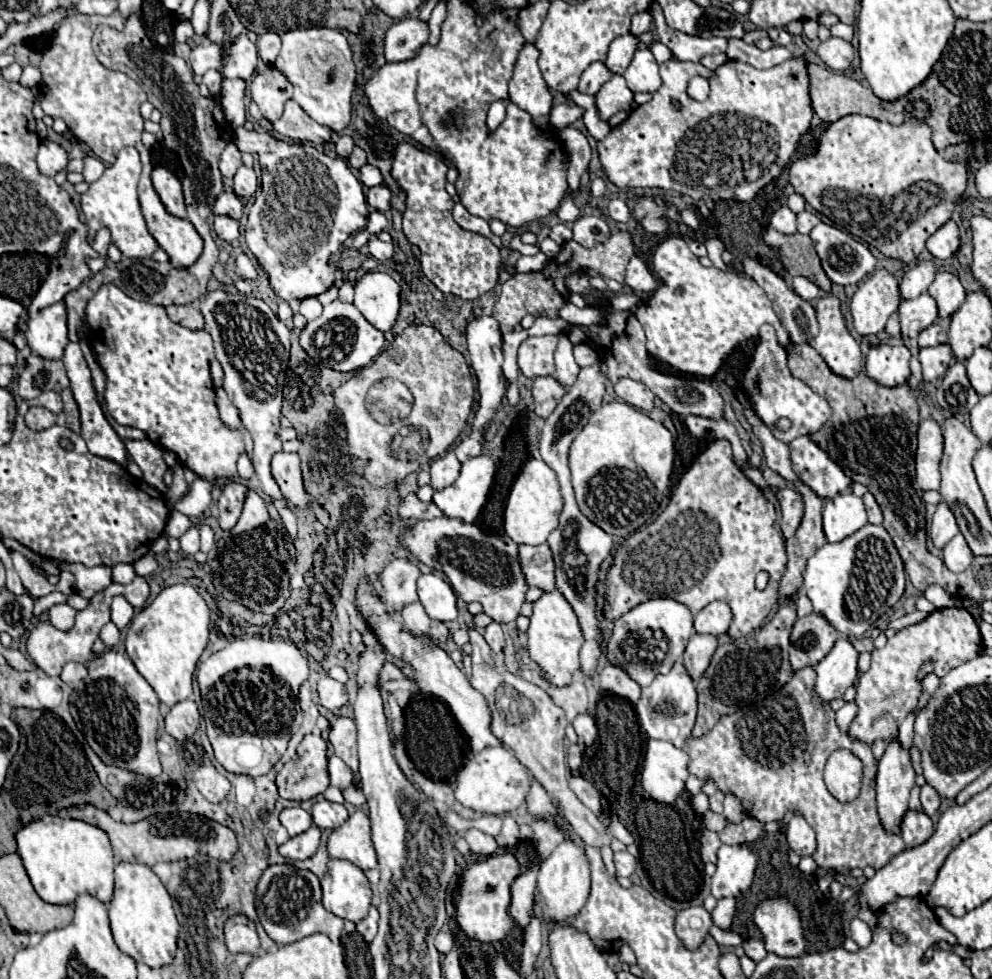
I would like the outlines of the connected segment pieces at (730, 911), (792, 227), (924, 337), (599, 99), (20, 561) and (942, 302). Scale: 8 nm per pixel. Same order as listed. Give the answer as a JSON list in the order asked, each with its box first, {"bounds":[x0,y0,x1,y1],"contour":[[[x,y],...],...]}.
[{"bounds":[714,897,736,930],"contour":[[[732,897],[720,898],[718,906],[714,908],[714,924],[726,930],[732,924],[732,916],[736,912],[736,901]]]},{"bounds":[770,204,796,234],"contour":[[[782,204],[774,214],[772,214],[772,222],[770,226],[778,232],[784,232],[784,234],[794,234],[796,232],[796,214],[786,206]]]},{"bounds":[918,324,948,346],"contour":[[[940,324],[928,326],[918,336],[918,344],[920,346],[938,346],[938,344],[944,344],[944,342],[948,342],[948,334]]]},{"bounds":[596,74,634,120],"contour":[[[614,74],[600,88],[600,92],[596,94],[596,106],[598,106],[600,116],[604,120],[610,120],[620,110],[630,112],[632,110],[632,100],[634,100],[634,94],[626,86],[626,80],[622,76],[618,76],[618,74]]]},{"bounds":[10,550,54,598],"contour":[[[10,550],[10,558],[12,558],[12,562],[14,562],[14,570],[18,572],[18,576],[20,576],[24,588],[30,592],[30,596],[42,598],[42,596],[54,592],[54,586],[52,586],[40,572],[36,572],[36,570],[32,568],[32,564],[28,562],[28,558],[26,558],[24,554]]]},{"bounds":[928,272,966,316],"contour":[[[938,272],[934,282],[928,288],[928,294],[938,304],[938,316],[952,316],[964,302],[966,290],[960,284],[958,276],[952,272]]]}]

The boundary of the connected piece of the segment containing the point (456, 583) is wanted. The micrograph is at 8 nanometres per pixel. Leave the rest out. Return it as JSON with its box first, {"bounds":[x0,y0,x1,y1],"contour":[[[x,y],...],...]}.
{"bounds":[402,516,528,622],"contour":[[[442,516],[416,522],[402,544],[428,568],[444,572],[464,602],[480,602],[494,622],[512,622],[520,616],[528,586],[518,562],[518,544],[506,534],[488,534],[478,524]]]}

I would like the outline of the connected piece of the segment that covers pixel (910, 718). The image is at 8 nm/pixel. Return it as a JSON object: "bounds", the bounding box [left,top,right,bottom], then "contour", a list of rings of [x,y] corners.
{"bounds":[898,710,918,748],"contour":[[[912,710],[900,724],[900,732],[898,732],[898,740],[902,746],[910,748],[912,746],[912,736],[914,736],[914,720],[916,720],[918,710]]]}

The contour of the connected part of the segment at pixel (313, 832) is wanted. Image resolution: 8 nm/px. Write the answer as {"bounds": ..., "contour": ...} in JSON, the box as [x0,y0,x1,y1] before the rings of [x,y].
{"bounds":[278,826,320,860],"contour":[[[310,826],[306,832],[290,838],[286,844],[278,848],[278,852],[288,860],[306,860],[314,856],[320,844],[320,830],[316,826]]]}

